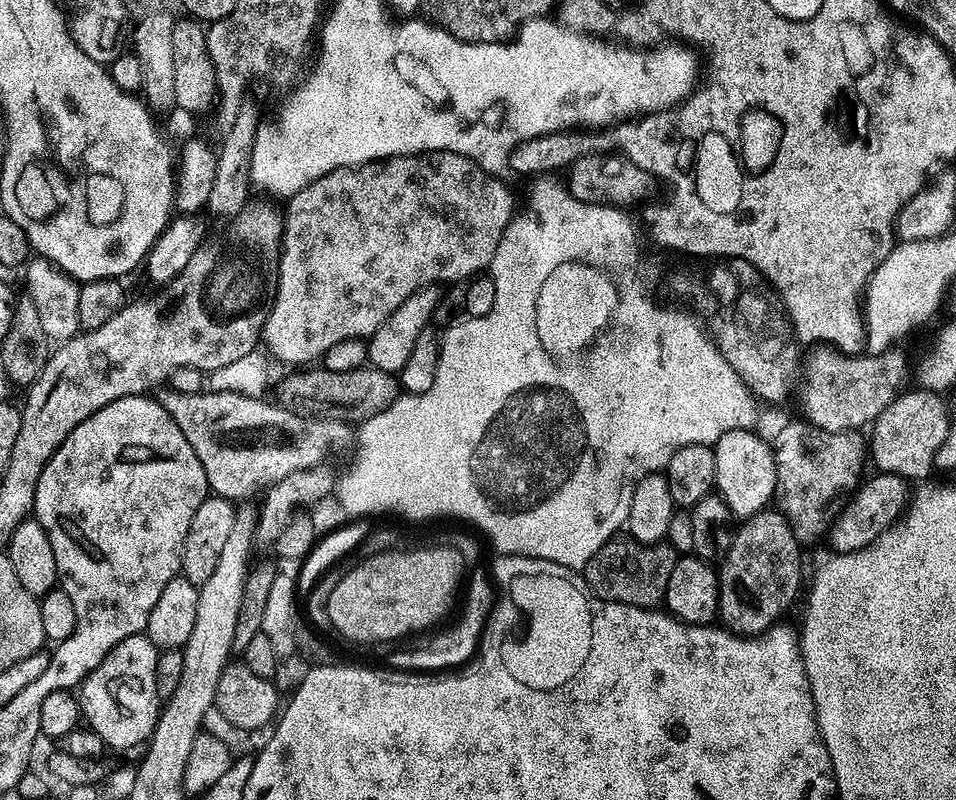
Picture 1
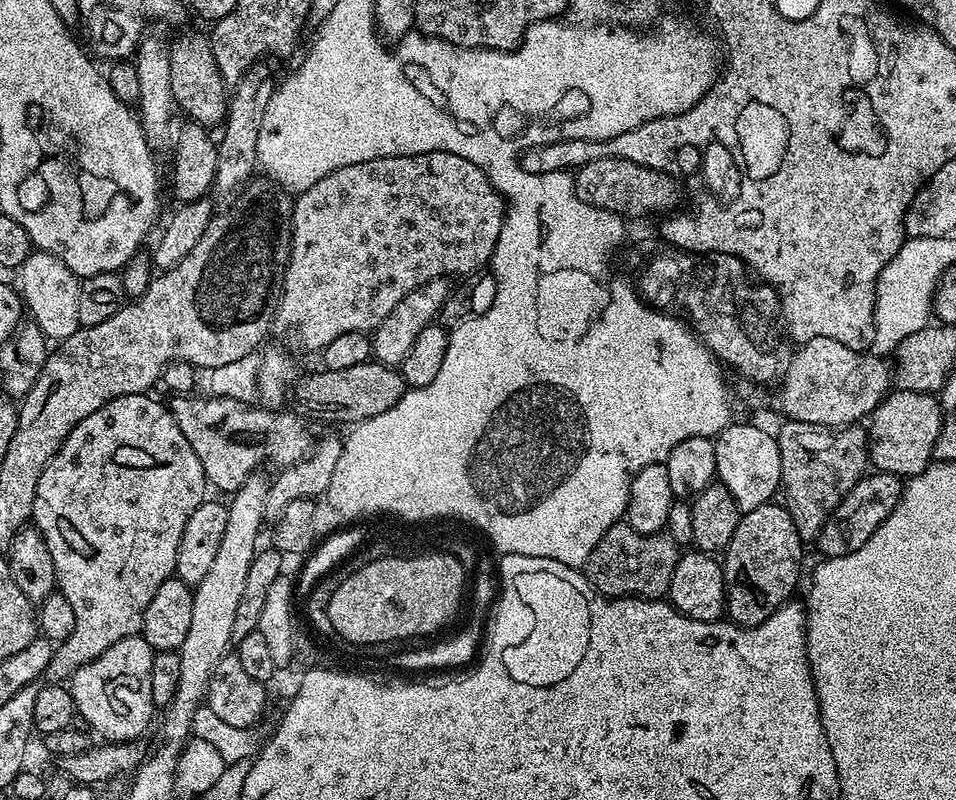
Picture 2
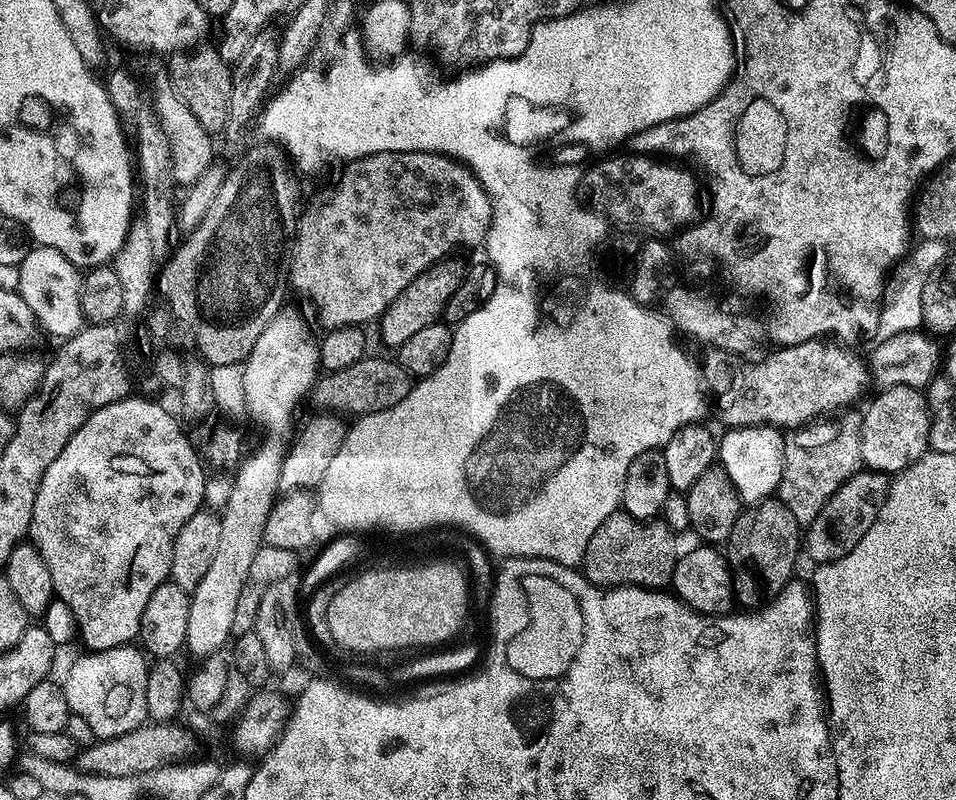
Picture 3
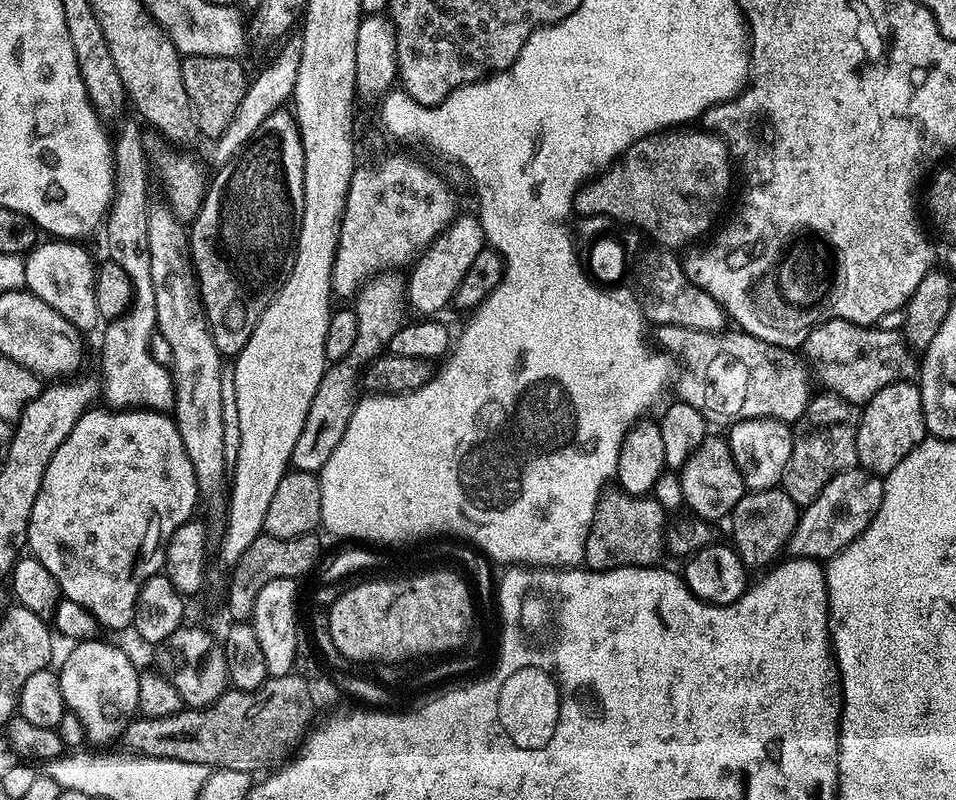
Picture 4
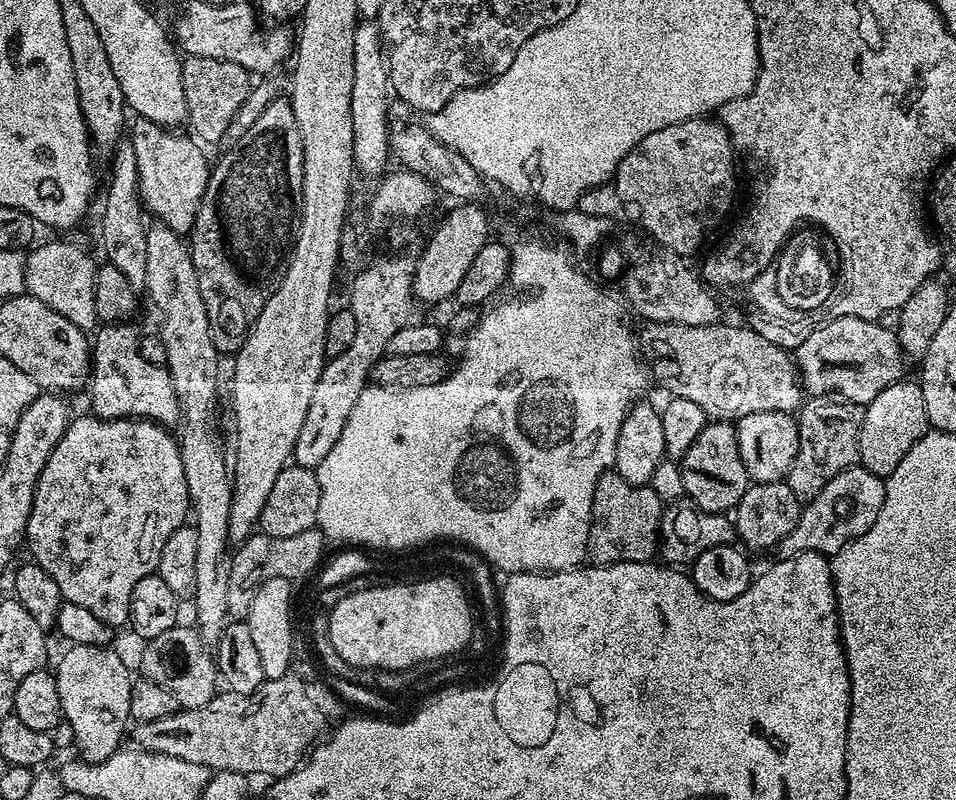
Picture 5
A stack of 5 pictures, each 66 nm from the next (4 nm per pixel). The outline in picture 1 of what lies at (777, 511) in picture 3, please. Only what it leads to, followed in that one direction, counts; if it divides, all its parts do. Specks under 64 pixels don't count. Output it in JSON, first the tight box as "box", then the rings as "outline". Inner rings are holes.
{"box":[718,510,800,638],"outline":[[[778,510],[756,512],[735,529],[726,559],[719,565],[718,620],[733,636],[755,638],[768,631],[800,592],[800,545]]]}

